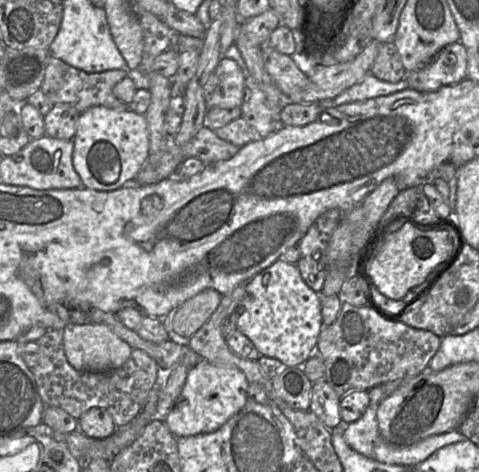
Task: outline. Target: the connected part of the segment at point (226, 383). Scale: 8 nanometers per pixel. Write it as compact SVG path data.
M201 358L189 370L181 393L165 414L164 421L175 437L215 432L245 406L248 385L245 374L238 368L215 365Z

